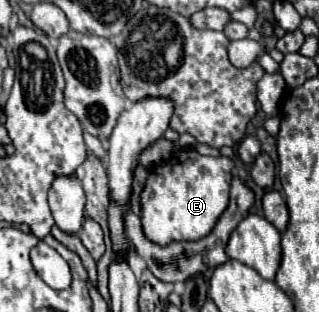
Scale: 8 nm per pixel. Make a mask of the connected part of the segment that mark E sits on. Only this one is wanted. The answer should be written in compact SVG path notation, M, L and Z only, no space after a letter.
M200 154L196 160L186 158L180 162L178 158L170 158L168 162L152 168L140 194L140 220L144 236L160 246L208 236L216 220L228 208L232 170L232 158L210 158Z

